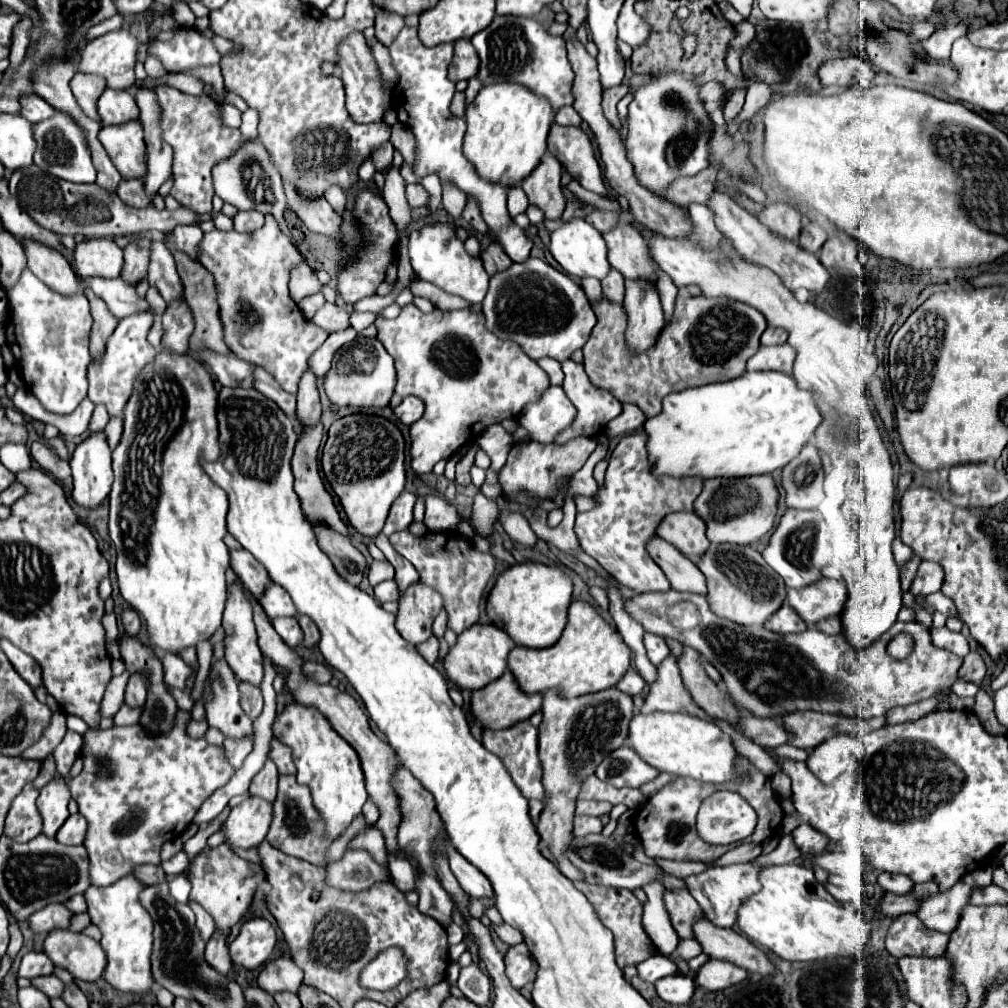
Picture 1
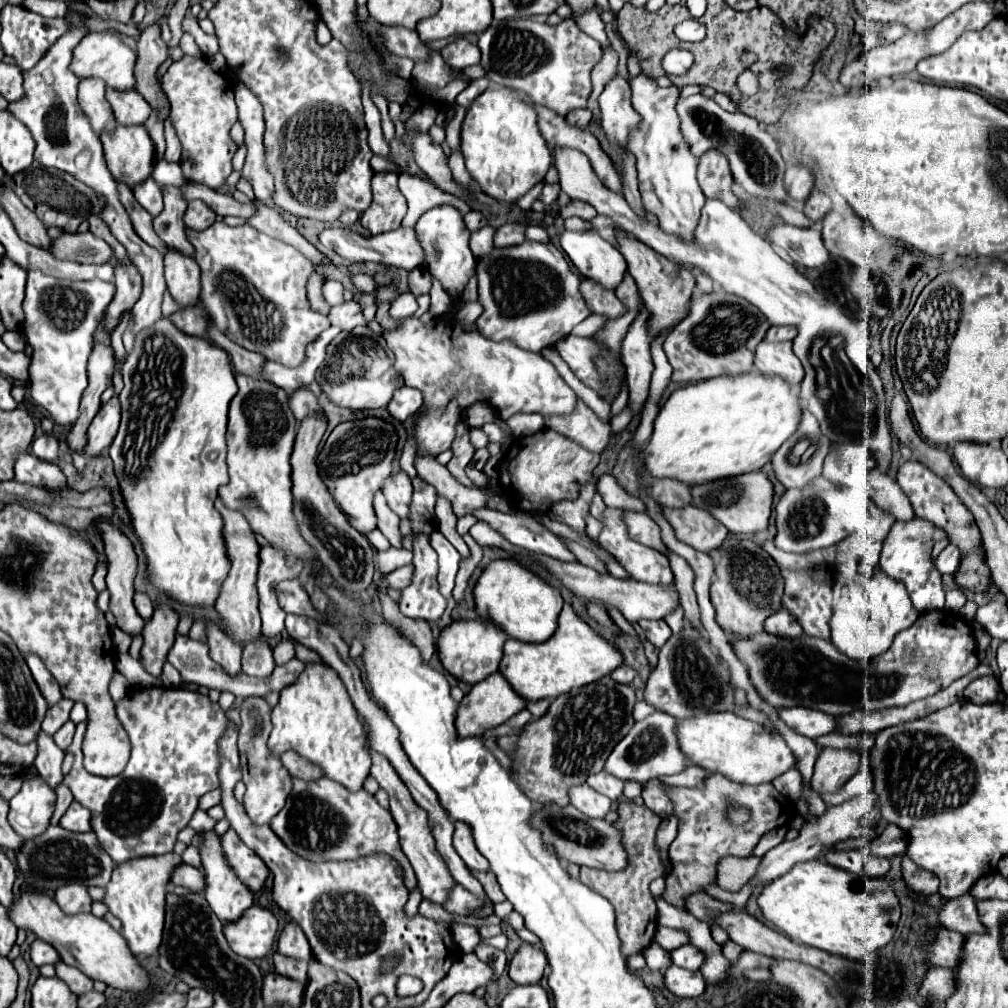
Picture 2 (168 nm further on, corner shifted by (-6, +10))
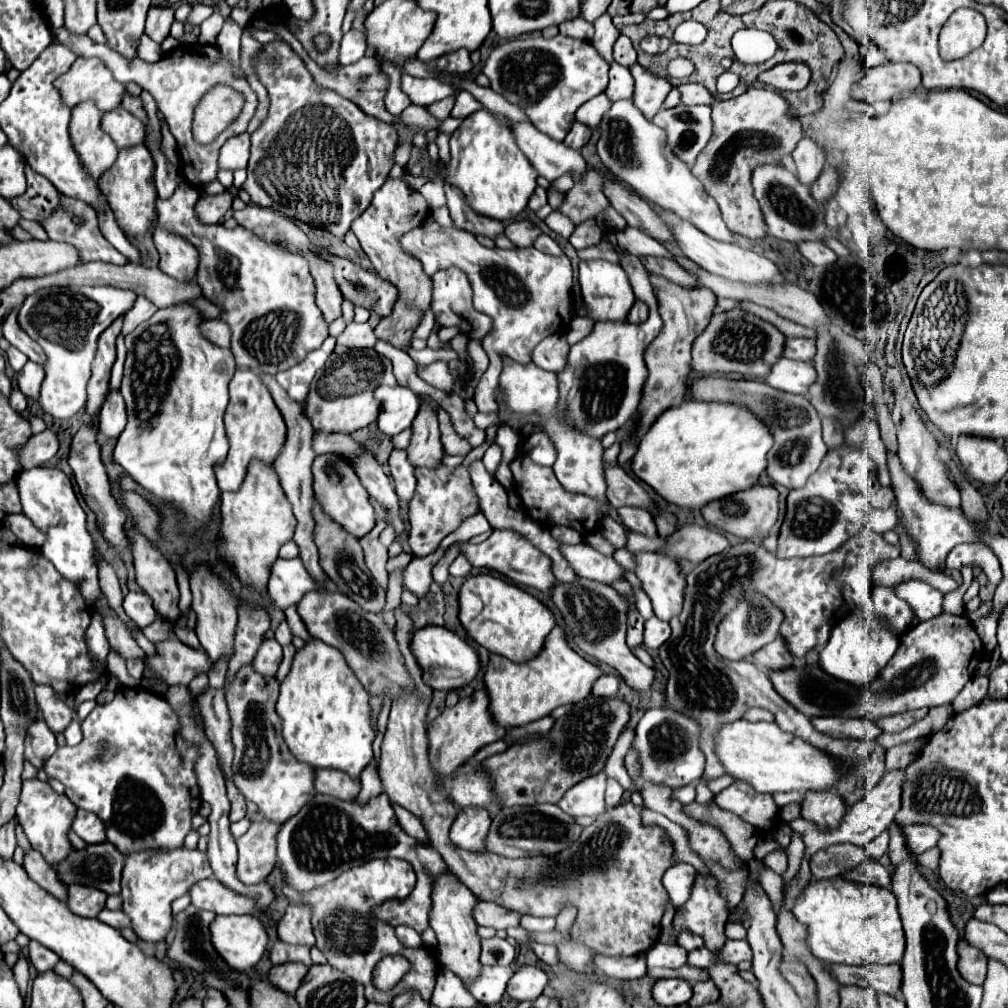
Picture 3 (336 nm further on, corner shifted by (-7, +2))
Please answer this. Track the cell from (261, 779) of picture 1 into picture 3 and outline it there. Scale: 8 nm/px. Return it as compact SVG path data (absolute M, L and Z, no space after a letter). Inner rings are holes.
M321 640L307 642L305 648L295 654L291 672L281 684L277 714L281 716L283 740L289 752L299 762L305 762L313 768L343 770L355 780L359 780L361 772L371 764L375 730L371 726L371 716L369 716L369 694L365 692L361 682L355 678L355 674L349 670L343 654L339 654L339 650L333 650L331 646L325 646Z

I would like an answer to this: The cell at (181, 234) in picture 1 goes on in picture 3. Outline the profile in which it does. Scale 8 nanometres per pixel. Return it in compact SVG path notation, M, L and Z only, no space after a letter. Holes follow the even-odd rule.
M223 192L219 196L201 196L195 204L195 212L201 224L217 224L225 216L225 212L231 208L233 196L229 192Z

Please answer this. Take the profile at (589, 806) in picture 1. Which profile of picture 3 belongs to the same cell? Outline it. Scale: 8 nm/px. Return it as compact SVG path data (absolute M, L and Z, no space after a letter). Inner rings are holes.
M607 778L607 792L605 792L605 802L607 802L607 808L615 808L621 804L623 800L623 788L621 784L615 780L615 778Z

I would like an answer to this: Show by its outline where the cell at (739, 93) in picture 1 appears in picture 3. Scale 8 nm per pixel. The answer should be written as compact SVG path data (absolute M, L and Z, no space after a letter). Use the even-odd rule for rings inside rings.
M683 84L679 86L679 92L683 104L707 104L713 110L713 138L697 156L693 174L719 204L729 230L751 240L763 238L763 214L753 198L749 178L759 162L781 162L781 156L793 152L803 136L801 124L789 116L789 104L775 90L749 88L745 94L731 100L717 100L701 84Z

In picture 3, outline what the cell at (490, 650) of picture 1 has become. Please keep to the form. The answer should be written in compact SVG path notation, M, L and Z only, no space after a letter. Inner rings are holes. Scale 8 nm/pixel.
M425 626L417 630L417 638L413 638L413 648L417 650L417 658L421 658L421 666L425 666L425 682L435 690L457 690L465 684L471 684L481 668L479 652L455 632L443 626Z

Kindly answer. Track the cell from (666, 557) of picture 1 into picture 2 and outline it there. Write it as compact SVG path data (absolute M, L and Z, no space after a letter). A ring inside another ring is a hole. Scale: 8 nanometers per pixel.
M626 510L624 512L624 522L628 526L628 534L632 536L632 540L642 542L650 548L656 548L660 552L666 550L666 544L660 538L660 526L646 512Z

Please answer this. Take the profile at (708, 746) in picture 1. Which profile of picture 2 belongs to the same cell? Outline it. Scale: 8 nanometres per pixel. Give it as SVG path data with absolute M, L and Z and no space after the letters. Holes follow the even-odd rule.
M708 712L678 724L678 742L692 764L708 772L720 772L740 784L766 784L796 768L796 756L780 734L768 734L756 722L748 722L732 712Z

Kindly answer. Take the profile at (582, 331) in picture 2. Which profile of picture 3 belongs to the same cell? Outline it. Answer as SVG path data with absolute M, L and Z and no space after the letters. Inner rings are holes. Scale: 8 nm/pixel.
M575 316L573 320L571 320L571 324L569 324L569 332L567 332L567 342L569 342L569 346L573 346L573 344L577 344L579 340L583 340L591 330L593 330L593 320L589 320L589 318L581 318L581 316Z

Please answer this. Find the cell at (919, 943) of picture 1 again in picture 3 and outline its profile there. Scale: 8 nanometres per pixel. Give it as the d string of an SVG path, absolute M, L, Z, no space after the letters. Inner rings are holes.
M965 940L957 942L957 954L959 954L959 960L957 960L959 974L967 982L981 986L981 982L985 980L985 974L987 974L987 958L985 958L985 954L981 954L981 950L969 946Z

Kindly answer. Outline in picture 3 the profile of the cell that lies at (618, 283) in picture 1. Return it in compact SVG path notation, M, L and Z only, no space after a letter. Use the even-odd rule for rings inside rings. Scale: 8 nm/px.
M635 300L635 304L631 306L631 310L627 314L627 320L639 324L639 322L645 322L645 318L649 318L649 306L641 300Z

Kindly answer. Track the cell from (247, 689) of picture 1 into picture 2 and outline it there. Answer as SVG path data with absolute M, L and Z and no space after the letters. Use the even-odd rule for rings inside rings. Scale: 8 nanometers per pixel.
M262 638L256 642L250 642L244 646L242 654L242 672L248 676L260 676L266 678L276 668L274 656L272 656L272 644L264 642Z

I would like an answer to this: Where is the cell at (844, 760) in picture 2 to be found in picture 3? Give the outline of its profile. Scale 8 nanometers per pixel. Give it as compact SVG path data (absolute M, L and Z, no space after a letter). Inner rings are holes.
M809 790L805 792L805 800L801 804L803 818L813 818L813 822L821 822L821 826L833 826L833 822L841 820L847 806L837 792L831 790Z

